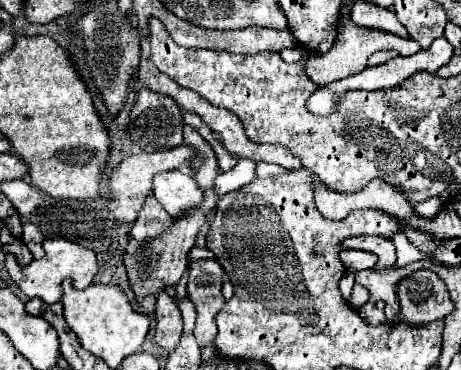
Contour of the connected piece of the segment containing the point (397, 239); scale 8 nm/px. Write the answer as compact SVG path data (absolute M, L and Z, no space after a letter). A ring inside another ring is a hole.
M396 231L394 235L394 247L396 247L396 253L398 253L398 261L396 261L396 267L404 267L412 261L426 261L426 259L434 259L432 255L426 255L424 251L416 249L400 231Z

